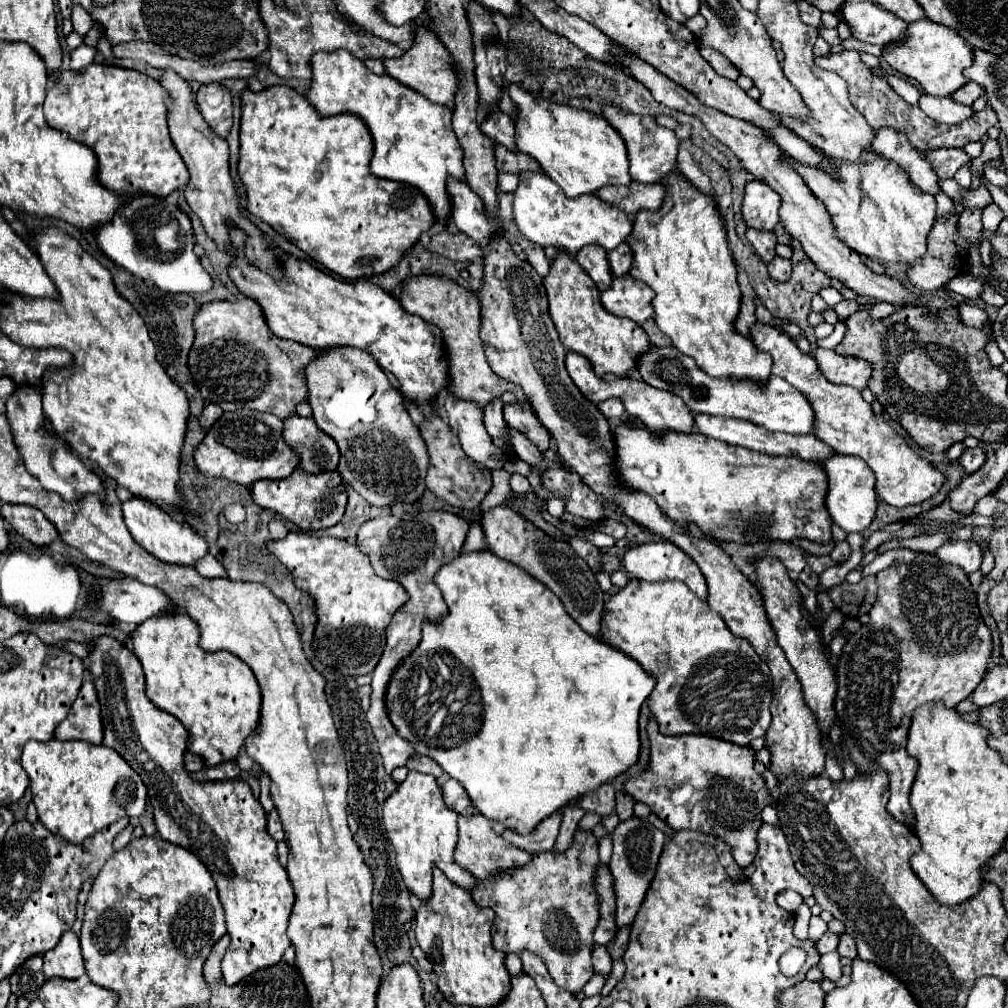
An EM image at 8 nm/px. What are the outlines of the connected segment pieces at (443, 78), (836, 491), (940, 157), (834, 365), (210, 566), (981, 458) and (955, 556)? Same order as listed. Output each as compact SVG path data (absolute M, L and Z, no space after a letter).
M426 26L416 28L414 44L400 58L386 58L382 60L382 64L388 76L424 94L428 100L436 104L452 104L456 94L456 74L452 70L452 56L448 56L448 50L444 48L444 44L440 44L436 34L430 32Z
M834 454L828 460L822 460L820 466L828 476L828 492L826 492L826 510L834 524L838 524L846 532L864 532L876 514L876 490L872 470L858 456Z
M936 148L928 150L924 156L938 178L954 178L958 168L970 160L970 156L962 148Z
M816 348L814 358L818 360L820 372L824 374L824 378L828 382L852 386L860 392L864 388L868 388L868 380L872 376L872 366L866 360L842 356L842 354L836 354L834 350L824 350L824 348Z
M212 554L204 556L204 560L200 560L200 564L196 564L196 572L204 578L226 578L228 576L224 566Z
M976 446L972 450L964 450L962 456L960 456L962 468L966 472L970 472L970 474L974 474L976 470L980 470L984 462L986 462L986 450L984 450L984 446Z
M974 540L946 542L942 548L938 548L936 556L948 564L962 566L966 574L978 570L982 564L982 550Z

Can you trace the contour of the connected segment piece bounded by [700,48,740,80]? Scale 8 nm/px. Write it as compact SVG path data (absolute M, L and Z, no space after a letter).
M700 48L700 54L720 76L726 76L730 80L736 80L740 76L740 70L730 60L726 60L720 52L716 52L712 48Z

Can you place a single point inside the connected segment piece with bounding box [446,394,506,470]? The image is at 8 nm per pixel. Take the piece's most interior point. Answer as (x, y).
(464, 416)

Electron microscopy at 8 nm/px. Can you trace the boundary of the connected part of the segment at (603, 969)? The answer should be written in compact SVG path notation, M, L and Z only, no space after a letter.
M594 944L594 952L592 952L592 956L594 956L594 970L600 972L600 974L604 974L604 976L608 976L610 970L612 970L612 958L610 958L606 946L602 946L602 944Z

